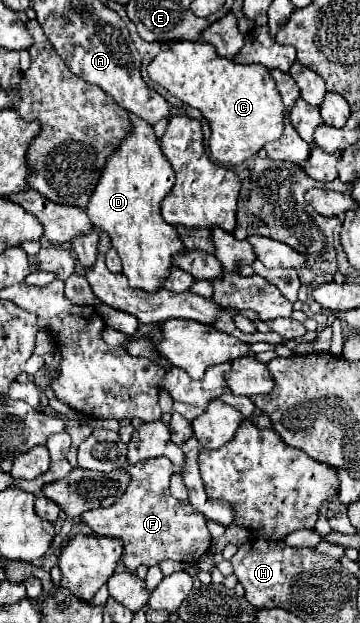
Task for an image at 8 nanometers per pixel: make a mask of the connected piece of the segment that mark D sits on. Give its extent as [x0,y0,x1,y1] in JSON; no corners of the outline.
[87,114,185,292]

